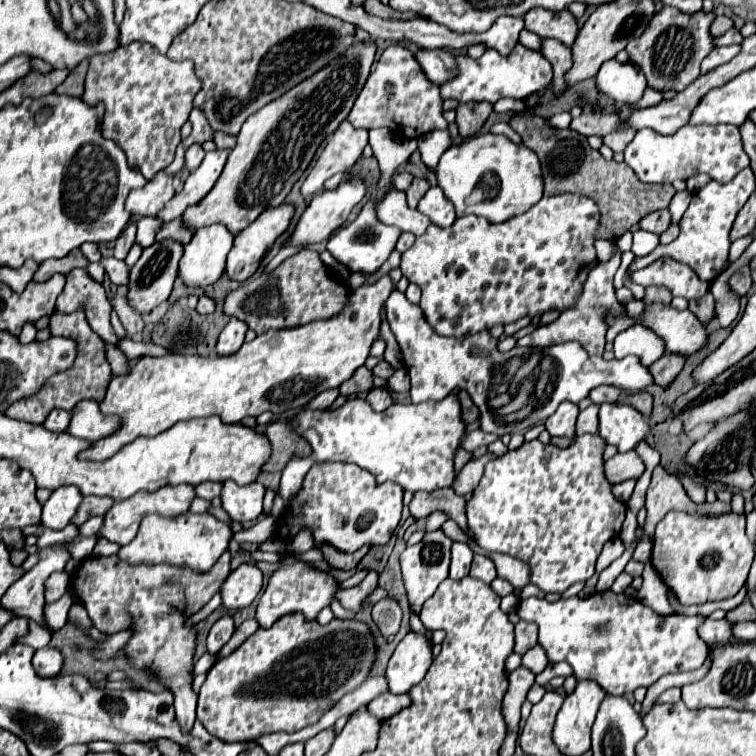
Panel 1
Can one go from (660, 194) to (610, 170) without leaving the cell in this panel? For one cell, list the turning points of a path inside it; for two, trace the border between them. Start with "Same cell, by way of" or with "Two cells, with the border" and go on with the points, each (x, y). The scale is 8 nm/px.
Same cell, by way of (641, 187)

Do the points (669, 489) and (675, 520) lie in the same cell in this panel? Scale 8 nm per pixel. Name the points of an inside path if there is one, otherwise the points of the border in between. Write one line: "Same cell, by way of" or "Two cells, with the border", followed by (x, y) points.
Two cells, with the border (653, 542), (656, 525), (671, 510), (685, 511), (691, 514), (699, 512), (699, 514), (712, 515), (721, 515), (731, 510)

